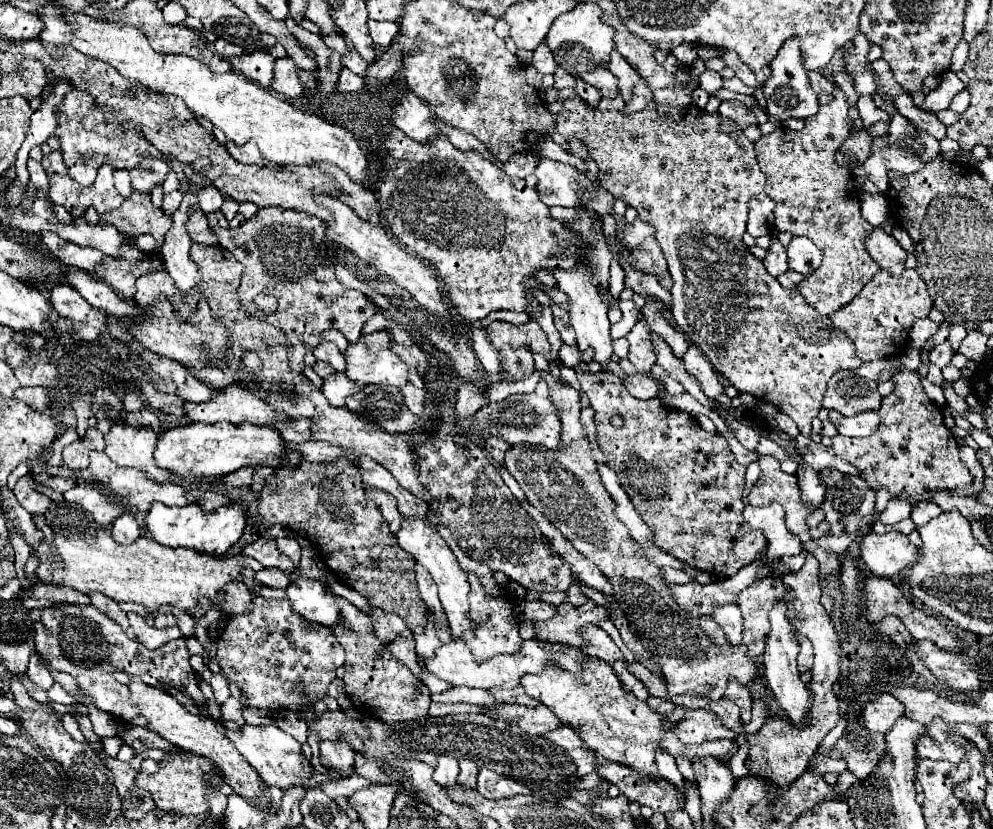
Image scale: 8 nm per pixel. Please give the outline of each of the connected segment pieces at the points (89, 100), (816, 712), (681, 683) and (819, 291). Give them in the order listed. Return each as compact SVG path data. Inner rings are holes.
M81 90L69 92L58 110L59 126L55 130L55 136L59 136L60 140L58 150L63 152L63 160L69 176L83 186L93 184L101 162L111 164L113 168L133 170L147 158L161 158L163 156L153 144L145 142L141 134L135 140L137 128L129 120L123 124L123 128L119 128L117 118L113 118L113 116L105 118L95 108L93 96L89 92L81 92Z
M807 554L805 558L805 566L795 572L795 574L787 574L783 578L785 586L789 586L793 590L793 594L801 600L803 604L803 622L795 622L795 628L807 636L813 644L813 652L815 652L815 664L811 668L811 680L809 689L813 694L813 708L809 712L809 724L805 724L805 728L793 728L793 724L787 724L787 720L781 718L771 718L763 724L763 728L755 734L745 734L749 740L749 758L745 760L745 766L755 774L755 776L763 776L767 778L771 784L777 784L781 788L785 788L785 784L791 784L801 772L807 770L809 758L815 754L817 746L821 744L821 740L825 738L825 734L837 724L841 722L838 709L836 682L841 668L841 658L839 658L839 634L835 630L835 626L831 624L825 608L819 604L821 598L821 584L819 584L819 562L813 554Z
M715 646L711 650L705 650L705 658L701 660L683 660L683 658L671 658L671 656L655 656L653 664L661 668L663 684L669 696L677 696L683 692L697 692L701 696L709 696L713 700L719 700L727 688L727 680L737 678L742 685L747 686L758 678L759 669L755 659L747 656L747 648L741 646Z
M837 88L835 98L827 106L819 106L819 112L805 120L805 128L795 132L791 128L777 128L767 136L761 136L753 146L757 152L757 162L767 176L765 194L775 202L775 228L779 232L791 232L794 236L807 236L823 250L823 264L817 272L805 276L805 280L797 286L799 294L821 314L829 316L835 308L845 306L853 300L859 290L881 270L879 264L865 250L865 238L873 230L867 220L863 220L859 212L859 198L855 196L855 180L849 170L837 166L833 160L835 150L843 144L845 136L849 136L849 118L847 118L847 96Z

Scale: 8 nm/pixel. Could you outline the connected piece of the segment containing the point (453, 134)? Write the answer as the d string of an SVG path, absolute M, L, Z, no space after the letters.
M435 119L435 125L440 128L444 134L449 136L451 144L453 144L457 150L463 150L463 152L467 152L467 150L481 152L481 156L483 156L485 160L491 160L497 168L503 166L503 162L501 162L499 158L495 158L495 156L491 154L491 150L489 150L483 142L479 142L475 136L471 136L471 134L467 134L467 132L463 132L463 130L457 130L457 128L453 128L439 119Z

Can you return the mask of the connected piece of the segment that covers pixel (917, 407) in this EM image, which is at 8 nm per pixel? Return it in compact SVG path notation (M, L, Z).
M901 368L891 376L895 390L883 398L881 424L873 436L847 438L837 434L833 438L833 450L849 464L863 472L869 488L887 488L893 494L911 494L913 504L929 500L937 488L969 486L973 476L959 458L959 444L953 440L953 432L943 422L943 410L927 398L919 384L915 370Z

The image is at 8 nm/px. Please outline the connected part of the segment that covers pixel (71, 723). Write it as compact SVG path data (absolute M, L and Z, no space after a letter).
M65 712L62 714L62 724L65 730L73 737L73 739L86 743L85 738L80 731L79 724L73 718L71 713Z

